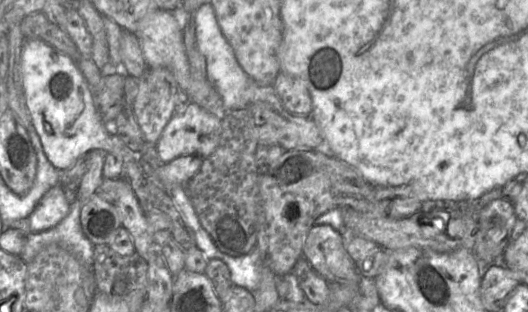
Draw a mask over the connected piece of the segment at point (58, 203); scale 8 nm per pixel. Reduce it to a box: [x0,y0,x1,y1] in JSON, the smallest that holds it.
[28,185,70,232]

